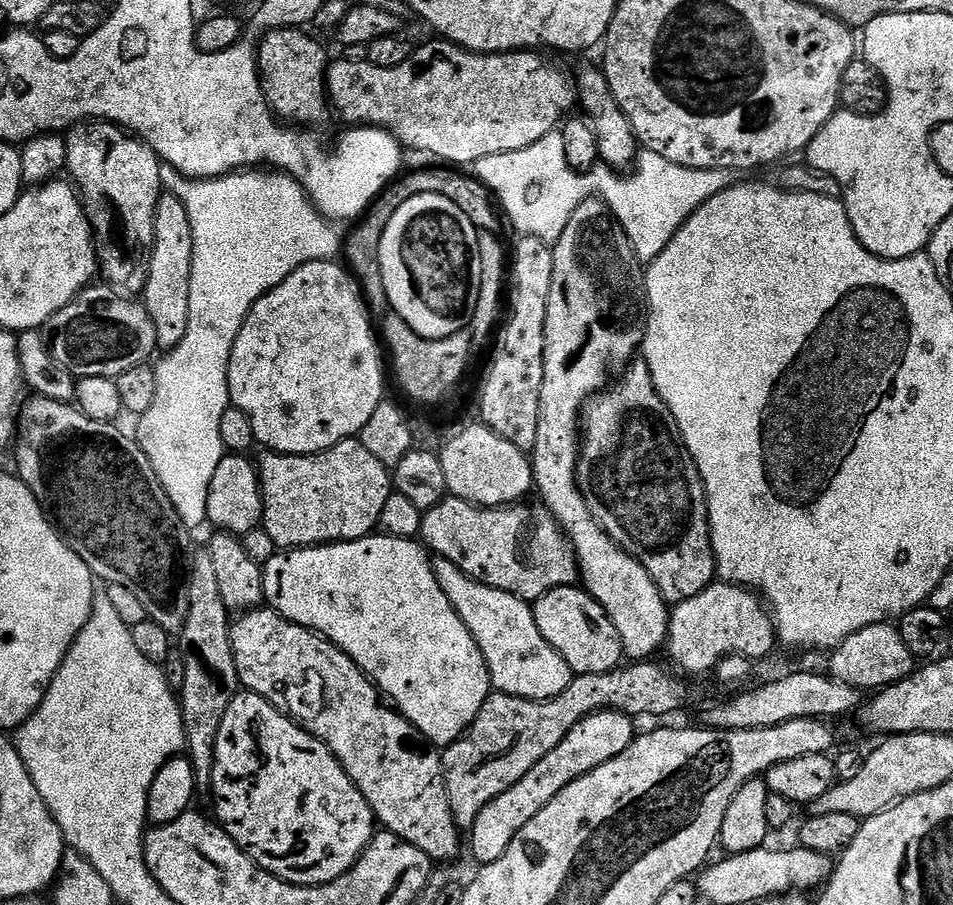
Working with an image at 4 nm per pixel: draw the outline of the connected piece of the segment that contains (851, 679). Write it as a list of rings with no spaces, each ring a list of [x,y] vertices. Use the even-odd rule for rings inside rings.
[[[885,622],[883,624],[871,624],[846,638],[834,649],[831,649],[830,656],[832,661],[829,662],[827,671],[831,676],[842,681],[843,684],[849,684],[861,690],[879,690],[887,688],[889,684],[896,684],[899,680],[904,680],[911,676],[917,667],[918,661],[912,657],[910,650],[906,650],[906,642],[902,642],[902,634],[895,623]]]

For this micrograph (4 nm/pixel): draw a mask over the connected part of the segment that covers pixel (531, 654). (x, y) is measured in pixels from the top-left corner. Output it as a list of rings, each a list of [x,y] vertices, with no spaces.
[[[437,559],[434,567],[442,594],[450,598],[450,606],[454,606],[458,618],[462,618],[474,642],[478,642],[478,650],[482,650],[495,691],[527,700],[549,700],[570,686],[574,674],[562,654],[542,638],[529,601],[519,600],[506,590],[479,584],[449,560]]]

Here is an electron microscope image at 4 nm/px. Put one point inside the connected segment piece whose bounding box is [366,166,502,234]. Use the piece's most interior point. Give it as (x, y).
(466, 192)

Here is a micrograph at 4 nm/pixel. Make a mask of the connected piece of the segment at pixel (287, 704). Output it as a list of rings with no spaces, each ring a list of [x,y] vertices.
[[[267,606],[237,615],[231,625],[234,662],[241,685],[291,716],[335,754],[346,774],[350,774],[350,782],[354,782],[362,798],[366,798],[383,831],[398,834],[398,838],[410,842],[410,846],[418,846],[418,850],[434,862],[454,859],[460,852],[462,830],[454,822],[446,798],[441,749],[429,742],[395,707],[385,703],[380,689],[366,673],[337,644],[331,644],[320,633],[290,623]]]

